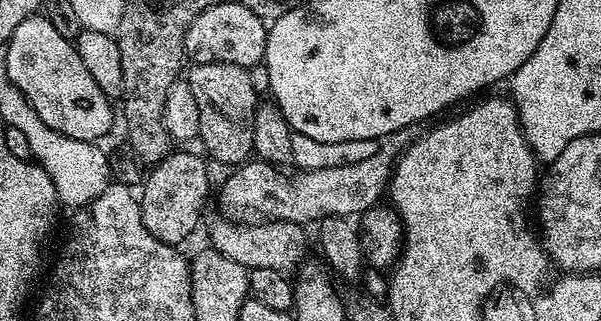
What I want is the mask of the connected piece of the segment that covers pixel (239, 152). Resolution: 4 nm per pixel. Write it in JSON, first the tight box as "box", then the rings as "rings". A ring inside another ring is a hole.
{"box":[188,63,260,167],"rings":[[[232,63],[191,64],[188,80],[192,95],[196,95],[196,107],[200,107],[198,137],[205,152],[222,165],[237,167],[251,160],[254,151],[254,113],[260,98],[254,91],[251,70],[245,65]]]}

